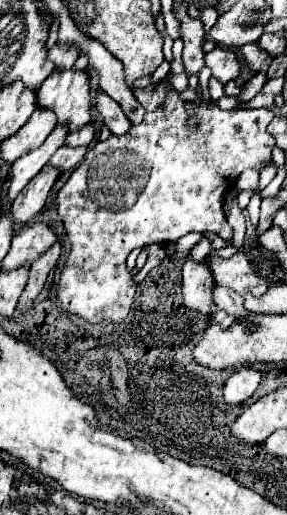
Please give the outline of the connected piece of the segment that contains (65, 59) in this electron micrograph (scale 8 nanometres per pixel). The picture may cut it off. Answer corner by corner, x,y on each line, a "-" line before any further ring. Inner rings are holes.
54,45
48,51
48,57
50,57
50,61
54,61
56,67
70,69
78,59
78,47
76,45

